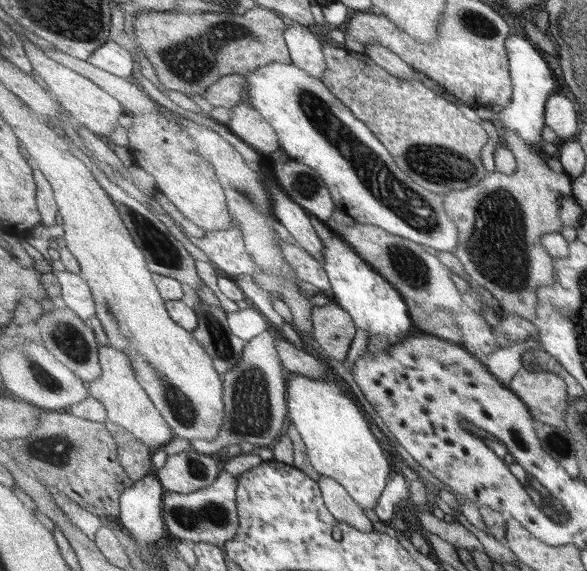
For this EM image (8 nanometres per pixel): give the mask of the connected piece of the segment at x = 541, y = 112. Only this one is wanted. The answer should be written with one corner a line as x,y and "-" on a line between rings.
517,33
507,38
506,48
510,56
511,79
514,83
514,95
510,106
500,110
499,120
503,121
503,126
515,130
518,135
529,145
534,145
538,151
541,151
539,144
543,140
543,129
546,126
546,107
547,101
553,95
551,91
555,89
557,81
551,73
549,63
545,57
537,51
537,46
528,38

